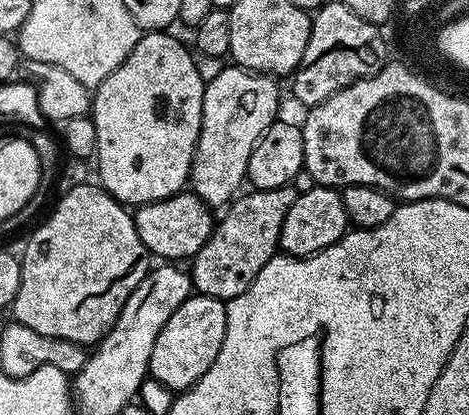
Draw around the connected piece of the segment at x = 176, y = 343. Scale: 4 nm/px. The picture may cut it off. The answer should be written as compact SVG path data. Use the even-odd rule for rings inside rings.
M193 293L165 321L161 333L157 333L157 342L153 345L153 353L149 357L147 370L150 378L157 380L168 390L178 393L192 387L217 361L217 353L221 353L221 341L225 341L227 328L227 304L217 297Z

